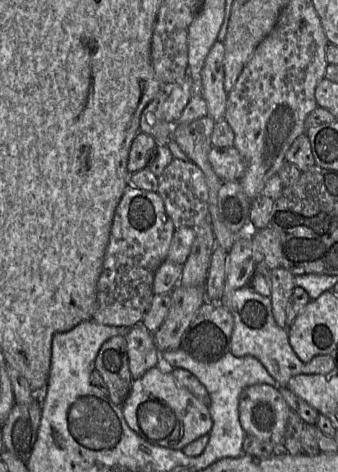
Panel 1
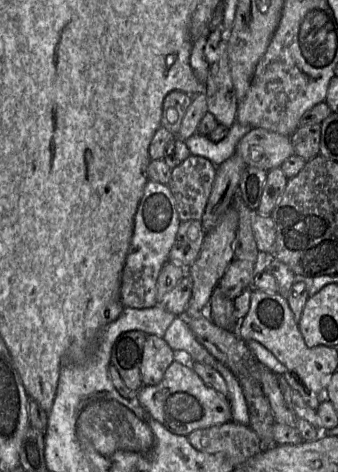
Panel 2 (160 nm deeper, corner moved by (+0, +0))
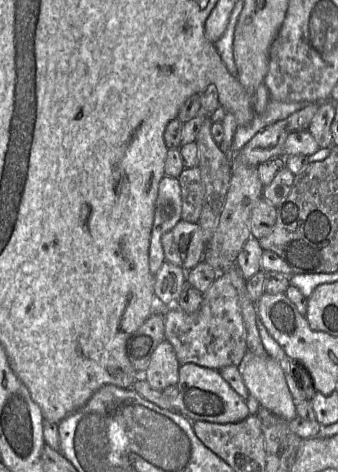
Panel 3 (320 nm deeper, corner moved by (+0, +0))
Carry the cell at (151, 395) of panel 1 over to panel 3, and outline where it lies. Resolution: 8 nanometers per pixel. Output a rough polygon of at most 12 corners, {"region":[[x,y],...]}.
{"region":[[180,365],[161,392],[191,422],[238,423],[246,400],[218,370]]}

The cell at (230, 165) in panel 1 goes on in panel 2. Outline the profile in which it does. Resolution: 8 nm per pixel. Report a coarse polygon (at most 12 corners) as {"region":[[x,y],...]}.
{"region":[[254,128],[235,154],[268,172],[294,155],[290,136]]}

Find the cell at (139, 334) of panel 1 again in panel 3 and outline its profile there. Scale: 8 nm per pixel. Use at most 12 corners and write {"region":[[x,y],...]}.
{"region":[[164,339],[141,378],[163,391],[178,382],[180,363]]}

